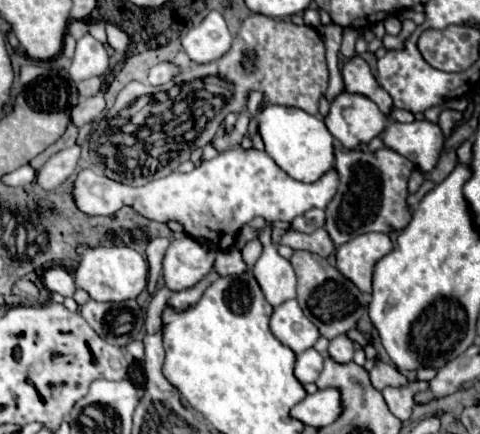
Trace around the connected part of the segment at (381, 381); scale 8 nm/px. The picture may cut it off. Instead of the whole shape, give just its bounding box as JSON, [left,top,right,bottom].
[369,362,407,390]

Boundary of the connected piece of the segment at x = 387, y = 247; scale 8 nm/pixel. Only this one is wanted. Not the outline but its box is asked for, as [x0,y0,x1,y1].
[337,234,393,292]

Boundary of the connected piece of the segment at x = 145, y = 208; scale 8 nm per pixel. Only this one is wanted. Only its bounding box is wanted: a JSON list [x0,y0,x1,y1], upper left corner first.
[75,148,339,248]

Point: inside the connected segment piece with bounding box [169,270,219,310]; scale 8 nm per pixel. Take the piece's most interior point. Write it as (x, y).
(180, 300)

